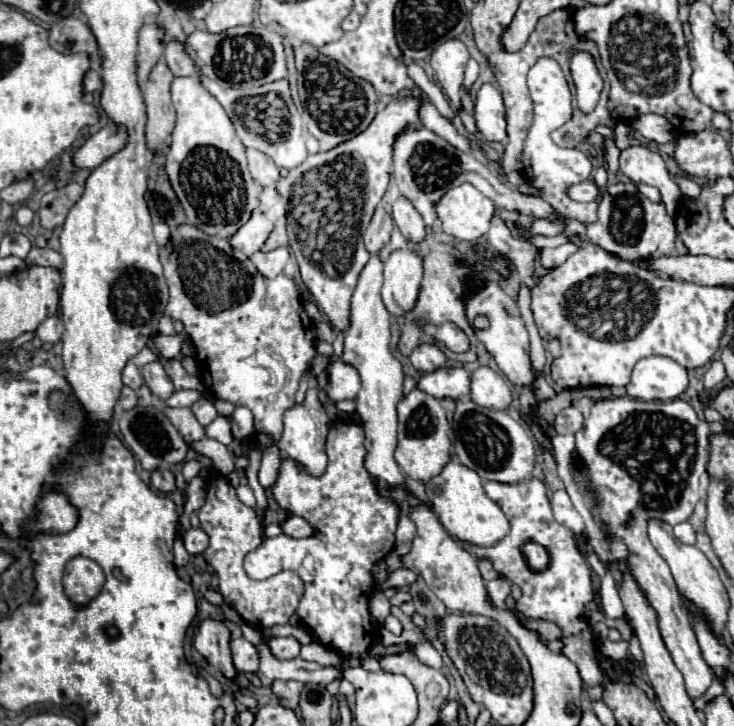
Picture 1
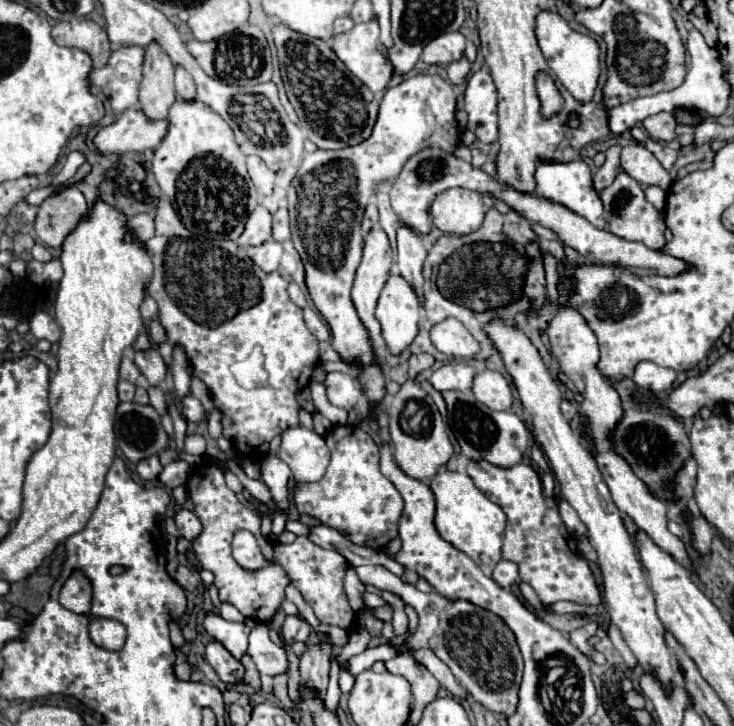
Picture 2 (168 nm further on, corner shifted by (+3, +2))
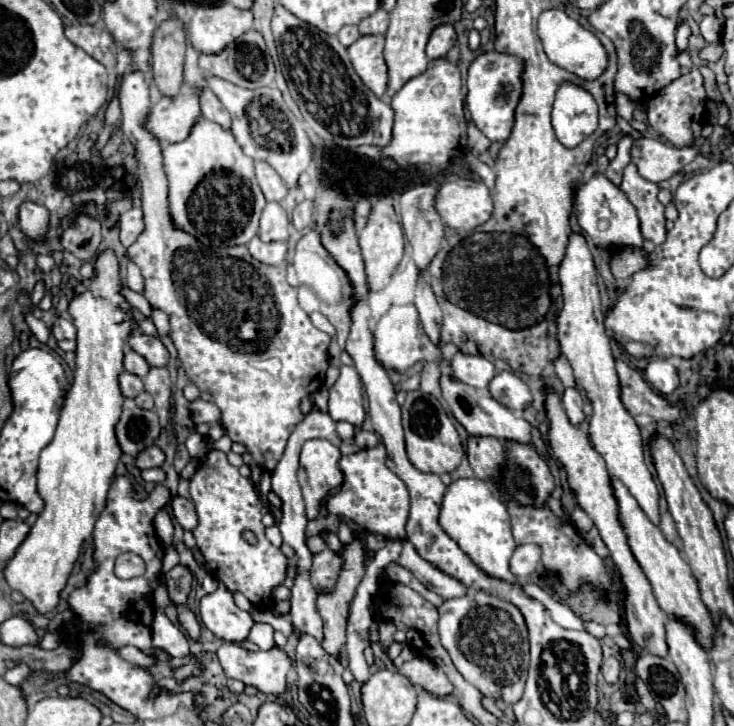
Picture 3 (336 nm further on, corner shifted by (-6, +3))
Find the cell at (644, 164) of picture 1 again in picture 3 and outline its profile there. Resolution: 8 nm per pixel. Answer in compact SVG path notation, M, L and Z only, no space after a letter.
M638 138L632 146L632 162L638 166L640 176L656 184L670 180L676 172L690 164L696 154L698 150L694 146L676 148L652 138Z

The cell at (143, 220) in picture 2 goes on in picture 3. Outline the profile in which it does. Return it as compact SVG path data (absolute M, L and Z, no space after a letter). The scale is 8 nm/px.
M134 206L132 210L128 210L120 216L120 242L124 244L124 248L132 246L136 242L136 238L142 234L142 230L144 230L142 208Z

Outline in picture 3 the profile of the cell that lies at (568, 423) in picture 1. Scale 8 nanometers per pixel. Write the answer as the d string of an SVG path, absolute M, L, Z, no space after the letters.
M566 388L566 392L564 392L564 398L562 398L562 406L564 406L564 412L566 412L566 416L568 416L568 420L574 424L574 426L578 426L586 416L584 416L584 412L582 412L582 396L580 396L580 392L578 390L574 390L574 388Z

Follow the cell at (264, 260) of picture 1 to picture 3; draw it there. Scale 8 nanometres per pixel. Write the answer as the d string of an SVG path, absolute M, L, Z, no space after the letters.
M254 236L248 242L248 250L252 258L256 258L262 264L274 264L274 266L286 264L286 252L288 252L286 242L262 242L260 236Z

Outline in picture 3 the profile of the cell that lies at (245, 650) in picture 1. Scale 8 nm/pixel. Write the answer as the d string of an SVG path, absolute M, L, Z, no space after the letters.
M222 582L216 592L206 594L200 600L200 620L210 632L228 642L246 640L254 624L250 614L234 604L232 592L228 592Z

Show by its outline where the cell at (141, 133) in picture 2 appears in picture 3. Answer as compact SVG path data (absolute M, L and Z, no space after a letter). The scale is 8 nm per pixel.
M196 92L178 94L174 98L162 96L152 106L146 128L160 140L180 142L188 138L192 124L196 124L200 116L200 98Z

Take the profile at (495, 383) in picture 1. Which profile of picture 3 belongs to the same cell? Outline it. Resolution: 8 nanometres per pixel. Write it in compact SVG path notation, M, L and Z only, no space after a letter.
M512 372L496 374L490 382L490 394L494 400L516 412L522 412L532 404L528 386Z

